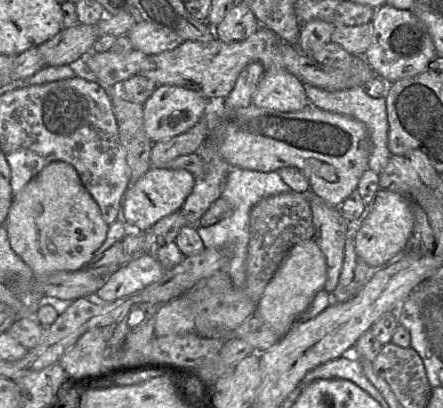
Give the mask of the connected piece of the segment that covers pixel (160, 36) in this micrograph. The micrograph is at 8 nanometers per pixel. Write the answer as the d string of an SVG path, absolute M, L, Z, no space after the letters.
M145 21L136 23L127 35L133 48L147 56L173 50L184 42L175 32Z

